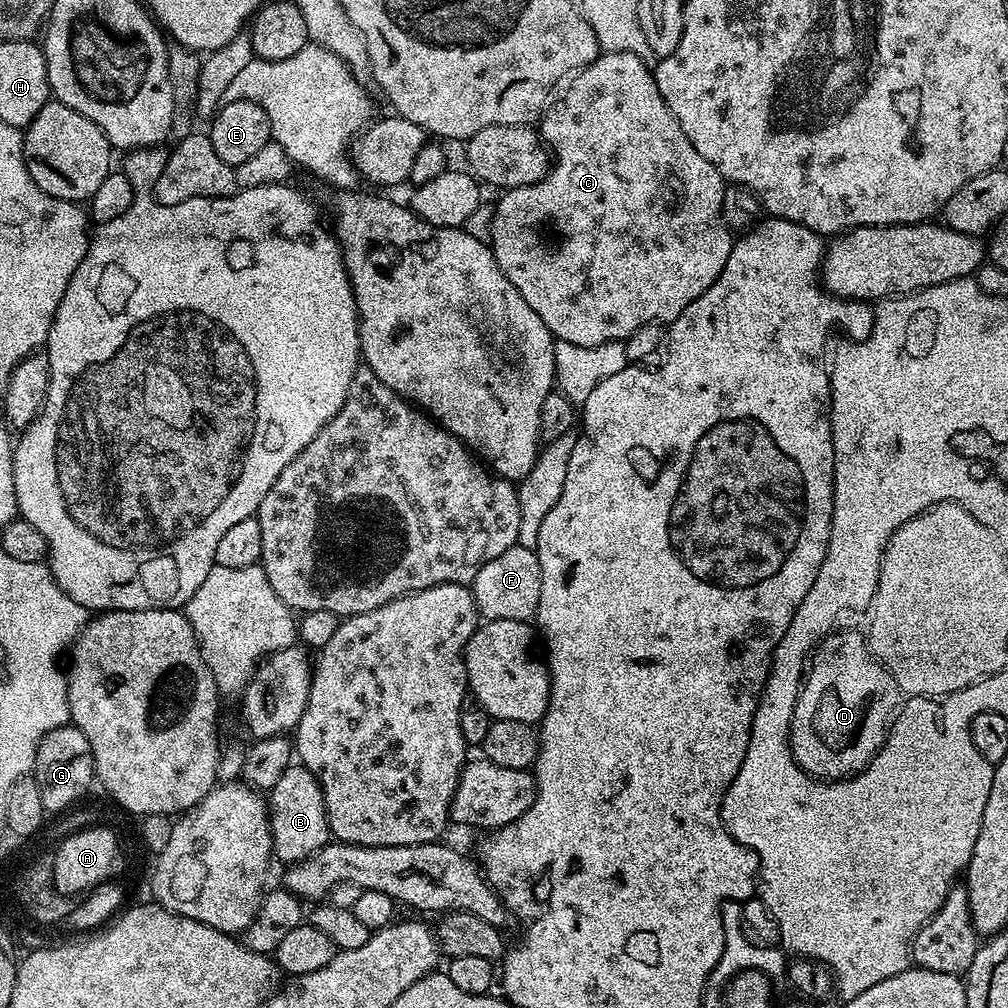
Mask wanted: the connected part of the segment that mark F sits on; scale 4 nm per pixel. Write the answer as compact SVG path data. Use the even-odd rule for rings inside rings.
M519 546L498 554L473 578L472 597L476 611L484 620L531 621L538 610L538 598L542 594L542 574L535 551Z

